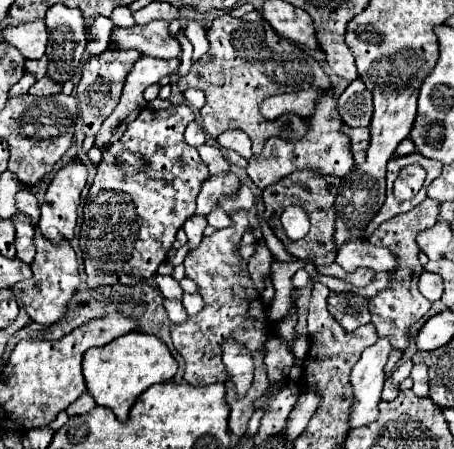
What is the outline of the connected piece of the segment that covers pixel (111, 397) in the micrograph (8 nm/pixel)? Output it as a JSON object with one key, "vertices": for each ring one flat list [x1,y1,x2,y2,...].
{"vertices":[[129,331,127,335,103,345,93,347,83,357,83,377,87,383,87,391,93,395,97,405,105,405,113,409,119,421,125,421,129,409,137,401,137,397,155,383,167,383,177,373,177,361,167,349,163,341,155,335,145,335,137,331]]}

